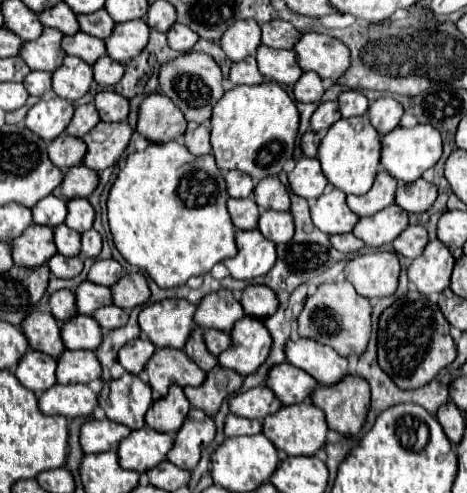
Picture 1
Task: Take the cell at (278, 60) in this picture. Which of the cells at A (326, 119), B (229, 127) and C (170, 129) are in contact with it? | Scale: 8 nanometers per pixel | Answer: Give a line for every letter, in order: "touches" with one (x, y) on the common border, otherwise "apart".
A: apart
B: touches (274, 81)
C: apart

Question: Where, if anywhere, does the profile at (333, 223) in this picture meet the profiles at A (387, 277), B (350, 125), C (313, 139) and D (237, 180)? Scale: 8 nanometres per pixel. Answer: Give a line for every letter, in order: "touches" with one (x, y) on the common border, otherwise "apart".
A: apart
B: touches (339, 189)
C: apart
D: apart

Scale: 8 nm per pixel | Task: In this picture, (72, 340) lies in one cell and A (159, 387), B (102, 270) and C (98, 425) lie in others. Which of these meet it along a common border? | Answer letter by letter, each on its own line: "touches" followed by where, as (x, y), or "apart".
A: apart
B: apart
C: apart

